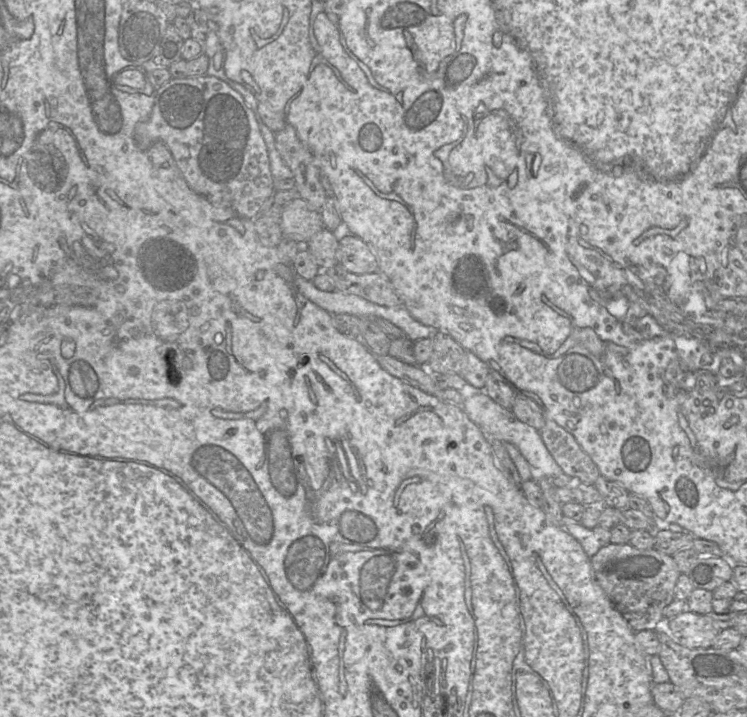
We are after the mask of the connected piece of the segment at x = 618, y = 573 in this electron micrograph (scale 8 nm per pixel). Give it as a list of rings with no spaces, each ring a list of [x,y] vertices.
[[[609,543],[603,545],[590,562],[595,582],[634,632],[663,627],[663,610],[675,599],[675,587],[681,574],[673,556],[653,548],[638,549],[629,543]]]

